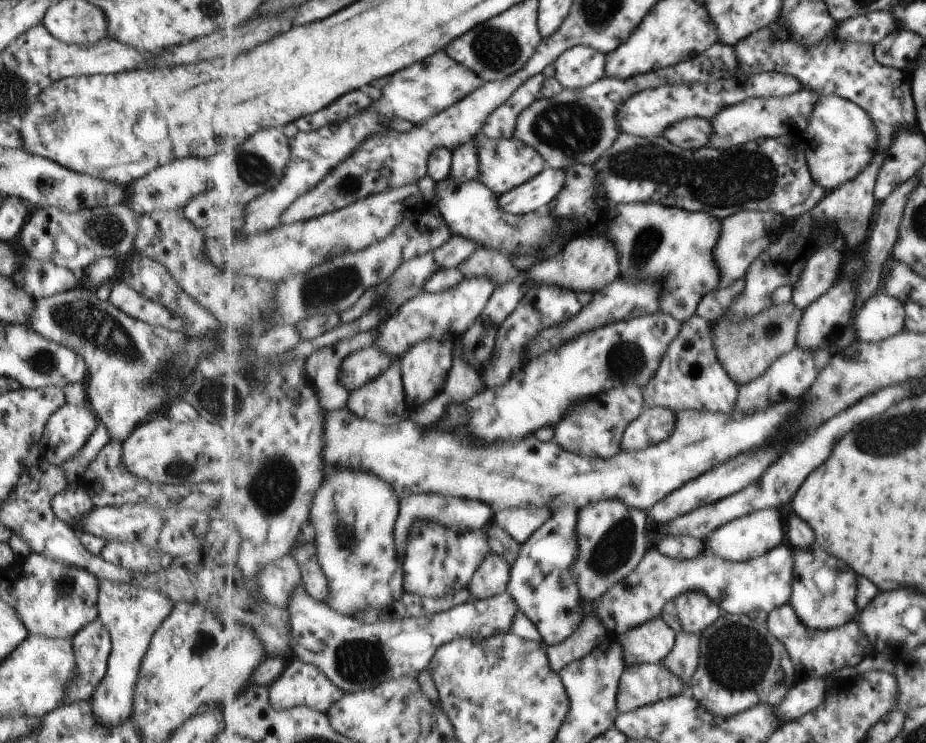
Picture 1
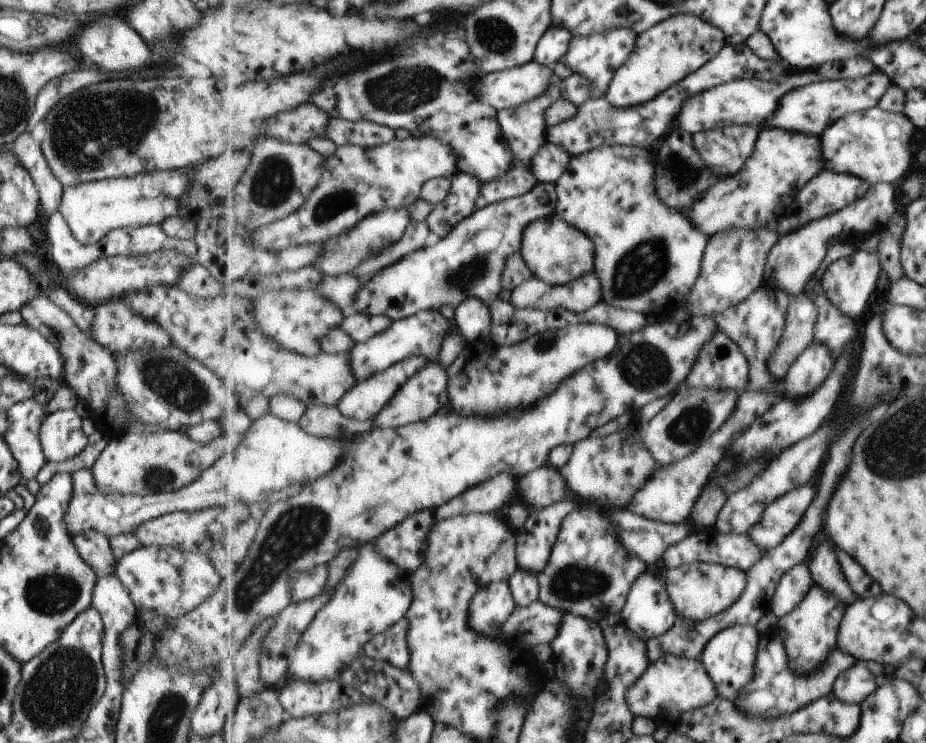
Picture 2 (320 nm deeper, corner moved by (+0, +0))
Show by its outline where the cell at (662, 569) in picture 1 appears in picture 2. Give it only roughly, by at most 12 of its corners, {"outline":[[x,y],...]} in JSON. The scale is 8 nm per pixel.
{"outline":[[808,563],[781,579],[772,611],[788,615],[805,600],[816,580]]}

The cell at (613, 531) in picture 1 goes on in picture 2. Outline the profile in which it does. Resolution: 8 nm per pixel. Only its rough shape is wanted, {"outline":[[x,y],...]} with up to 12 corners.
{"outline":[[603,514],[563,521],[540,601],[590,621],[621,613],[651,567]]}

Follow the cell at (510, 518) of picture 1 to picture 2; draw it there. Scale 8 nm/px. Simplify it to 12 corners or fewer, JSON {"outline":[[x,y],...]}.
{"outline":[[577,502],[532,511],[516,536],[521,569],[547,568]]}

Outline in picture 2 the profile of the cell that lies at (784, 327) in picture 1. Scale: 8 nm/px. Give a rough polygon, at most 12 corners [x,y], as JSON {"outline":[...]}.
{"outline":[[806,292],[791,299],[784,338],[769,362],[781,381],[815,342],[820,318]]}

